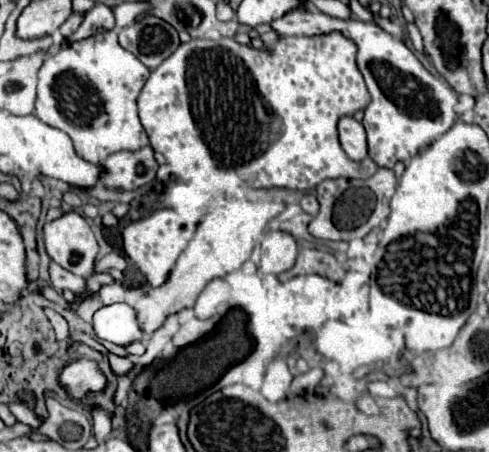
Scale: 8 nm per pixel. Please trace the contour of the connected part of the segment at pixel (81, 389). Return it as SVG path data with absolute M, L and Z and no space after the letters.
M76 358L64 364L58 374L58 382L74 402L82 402L86 394L102 392L108 386L104 372L90 358Z

